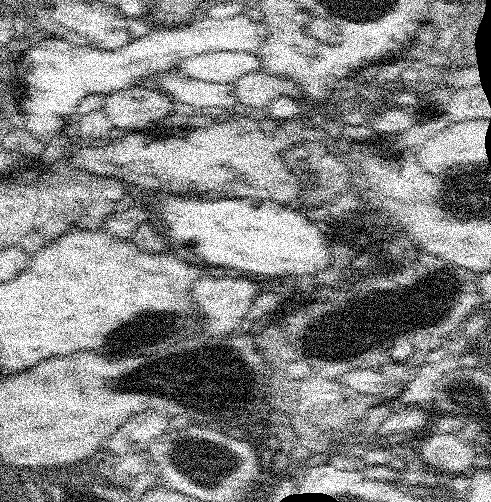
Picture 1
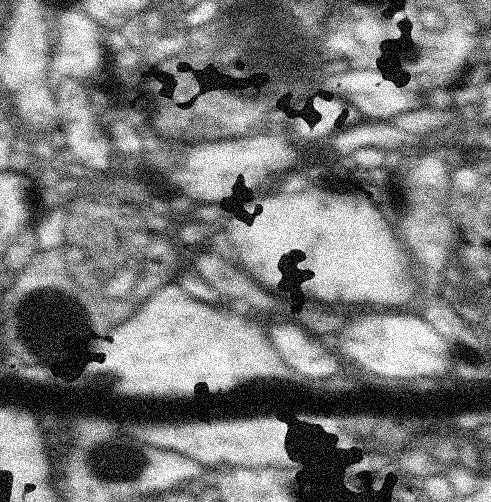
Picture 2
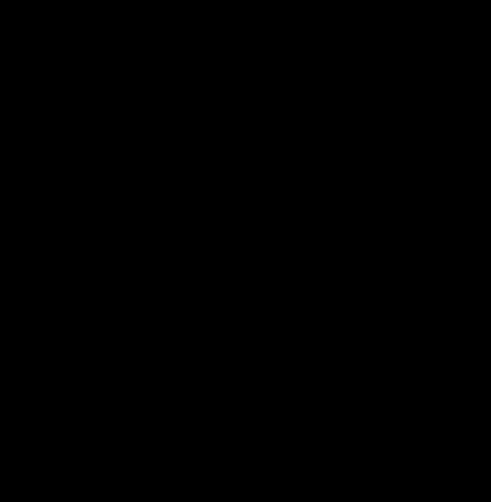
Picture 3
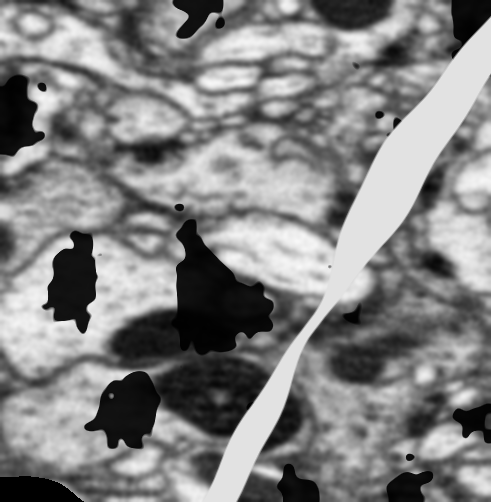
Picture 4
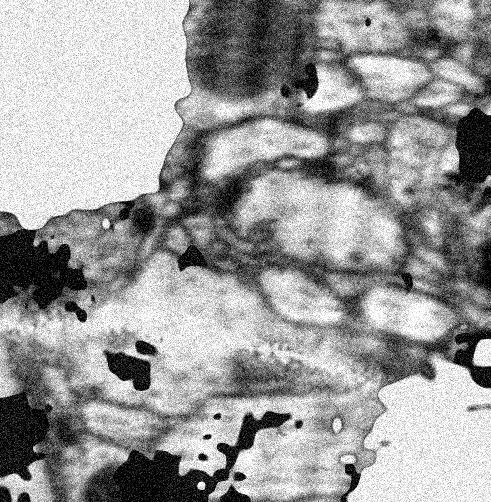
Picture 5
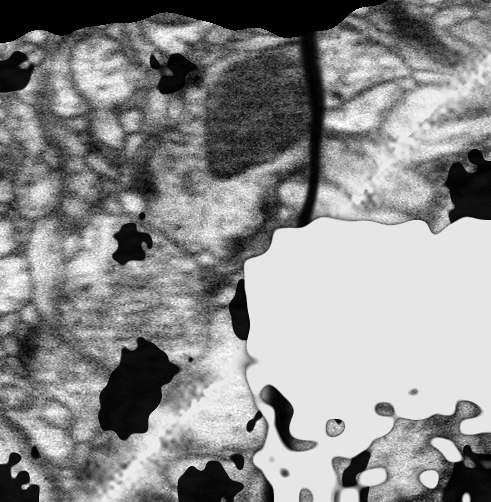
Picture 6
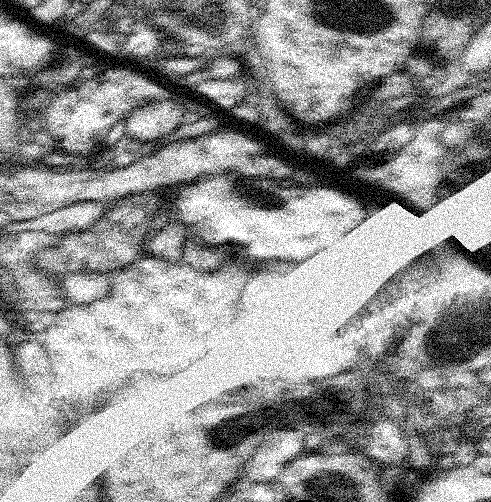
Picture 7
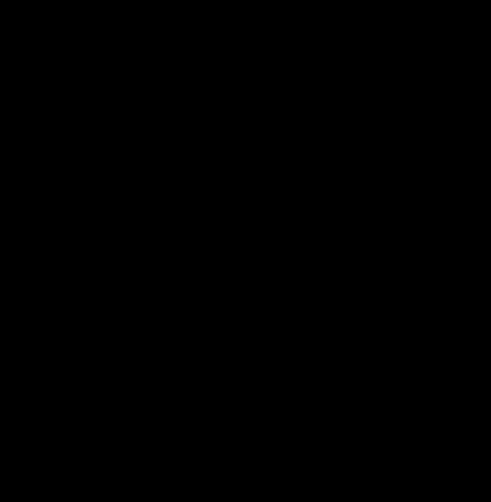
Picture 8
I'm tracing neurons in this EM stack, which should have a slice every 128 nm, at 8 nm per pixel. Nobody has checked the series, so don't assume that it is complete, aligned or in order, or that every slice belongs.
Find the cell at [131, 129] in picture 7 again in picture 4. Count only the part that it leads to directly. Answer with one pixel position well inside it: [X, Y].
[157, 121]

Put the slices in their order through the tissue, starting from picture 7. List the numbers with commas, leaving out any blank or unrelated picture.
7, 1, 4, 2, 5, 6

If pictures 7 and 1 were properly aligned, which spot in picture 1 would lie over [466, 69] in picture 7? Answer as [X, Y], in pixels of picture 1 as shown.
[452, 62]

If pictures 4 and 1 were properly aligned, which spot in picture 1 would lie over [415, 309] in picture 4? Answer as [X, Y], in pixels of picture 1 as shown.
[392, 284]

